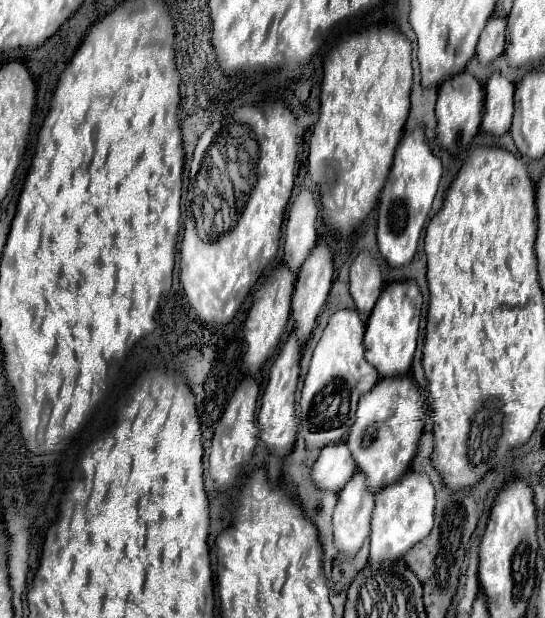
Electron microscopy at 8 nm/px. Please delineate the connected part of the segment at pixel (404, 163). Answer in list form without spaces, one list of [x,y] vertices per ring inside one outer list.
[[[418,127],[410,133],[404,133],[396,149],[394,165],[382,189],[378,205],[378,247],[382,257],[392,267],[408,265],[414,259],[424,223],[428,219],[432,201],[438,191],[440,177],[442,177],[442,163],[428,147],[424,131]]]

